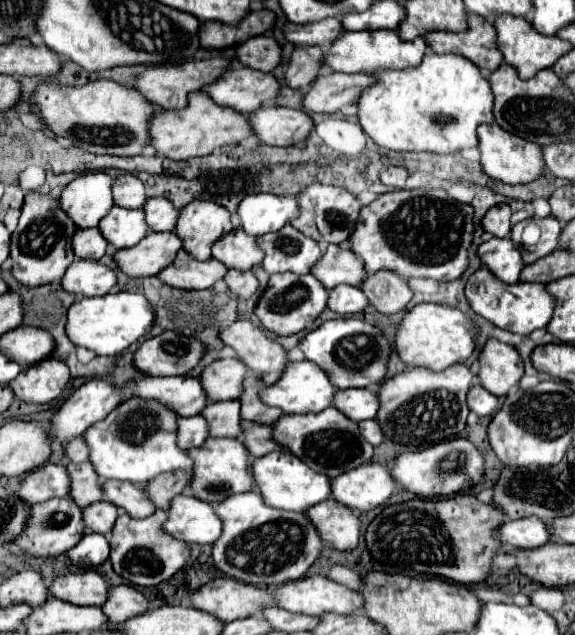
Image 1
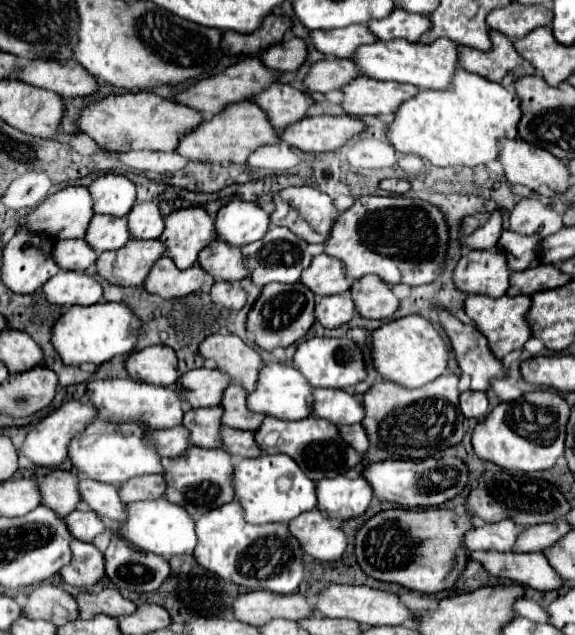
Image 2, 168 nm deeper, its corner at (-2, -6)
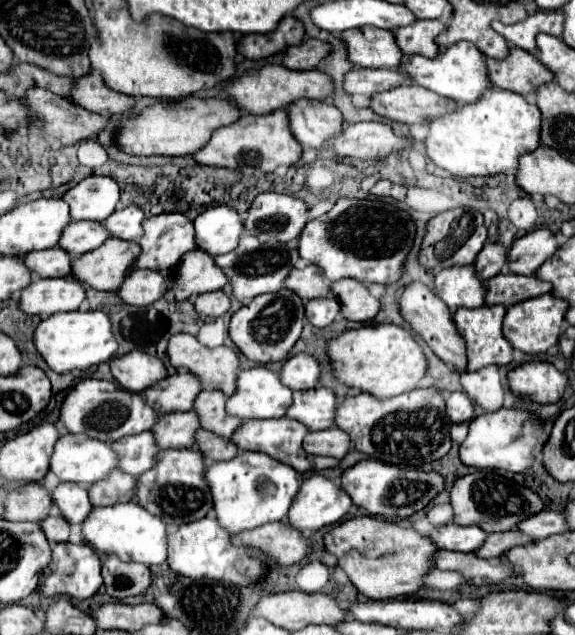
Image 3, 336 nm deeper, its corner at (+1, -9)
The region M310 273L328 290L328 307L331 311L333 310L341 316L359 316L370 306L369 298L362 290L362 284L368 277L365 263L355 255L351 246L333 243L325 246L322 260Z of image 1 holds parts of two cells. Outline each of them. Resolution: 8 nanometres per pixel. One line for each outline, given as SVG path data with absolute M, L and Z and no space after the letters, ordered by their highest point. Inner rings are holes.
M329 244L325 246L320 263L310 272L330 291L341 284L362 287L368 277L365 263L360 260L351 246Z
M341 284L328 291L328 307L341 316L359 316L370 306L362 287Z

